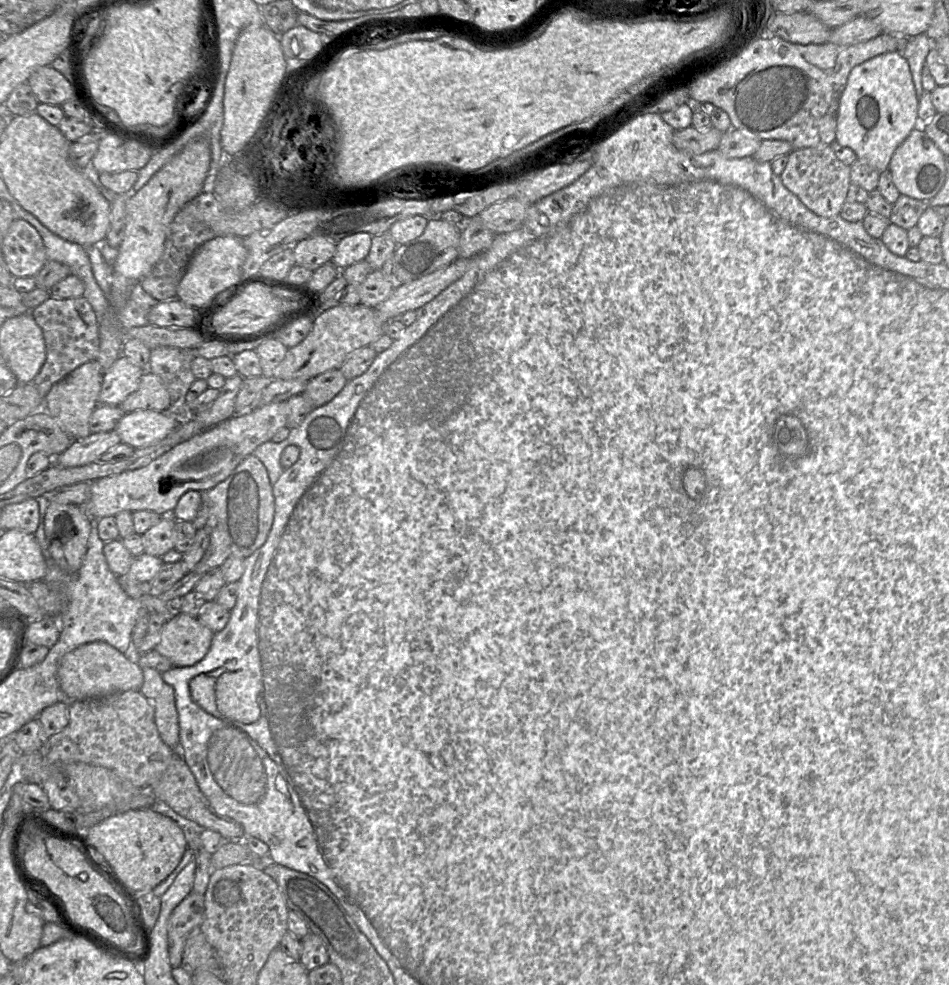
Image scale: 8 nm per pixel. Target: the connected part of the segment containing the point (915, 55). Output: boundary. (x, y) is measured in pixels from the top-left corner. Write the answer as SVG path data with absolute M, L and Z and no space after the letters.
M920 34L908 37L902 48L901 54L908 62L918 101L924 93L921 83L921 72L925 65L926 56L932 47L933 42L927 35Z

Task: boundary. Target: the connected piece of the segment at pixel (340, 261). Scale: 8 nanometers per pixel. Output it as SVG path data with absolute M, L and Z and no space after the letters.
M366 232L355 233L344 237L337 243L331 262L339 269L365 259L371 247L372 235Z

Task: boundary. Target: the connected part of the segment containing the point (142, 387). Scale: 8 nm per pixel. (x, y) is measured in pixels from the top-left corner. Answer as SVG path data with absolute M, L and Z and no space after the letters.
M146 371L140 379L139 387L119 405L124 413L136 410L166 412L170 405L170 395L161 378Z

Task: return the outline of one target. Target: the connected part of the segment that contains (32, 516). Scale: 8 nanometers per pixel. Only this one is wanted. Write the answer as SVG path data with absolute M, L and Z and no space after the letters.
M27 499L10 504L1 510L3 530L17 529L34 534L39 524L39 504L36 499Z

